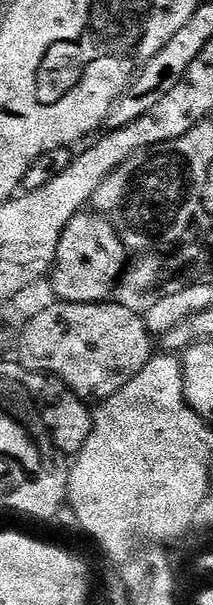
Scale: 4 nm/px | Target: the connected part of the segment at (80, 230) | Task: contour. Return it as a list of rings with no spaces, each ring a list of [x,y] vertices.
[[[77,213],[64,227],[58,241],[56,262],[50,272],[52,291],[62,303],[102,303],[113,298],[112,290],[124,271],[126,248],[112,224],[99,213]]]

